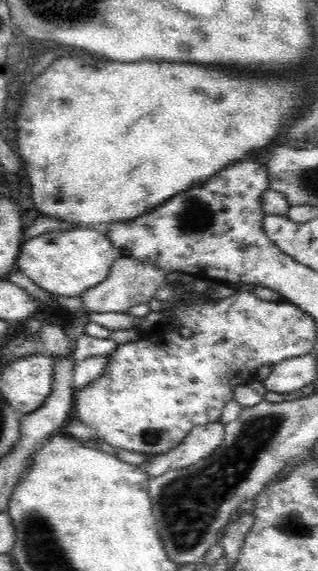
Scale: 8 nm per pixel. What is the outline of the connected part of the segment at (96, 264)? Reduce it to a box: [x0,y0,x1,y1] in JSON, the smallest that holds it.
[17,227,122,296]

